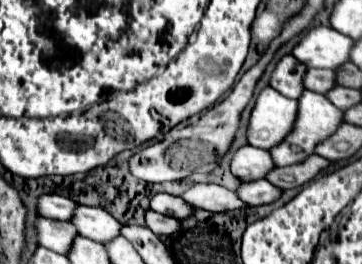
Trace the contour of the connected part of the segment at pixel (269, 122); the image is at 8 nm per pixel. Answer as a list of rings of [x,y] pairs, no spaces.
[[[273,87],[263,89],[257,95],[255,109],[251,113],[249,123],[249,145],[271,149],[289,135],[293,129],[293,121],[297,121],[297,101],[287,99]]]

